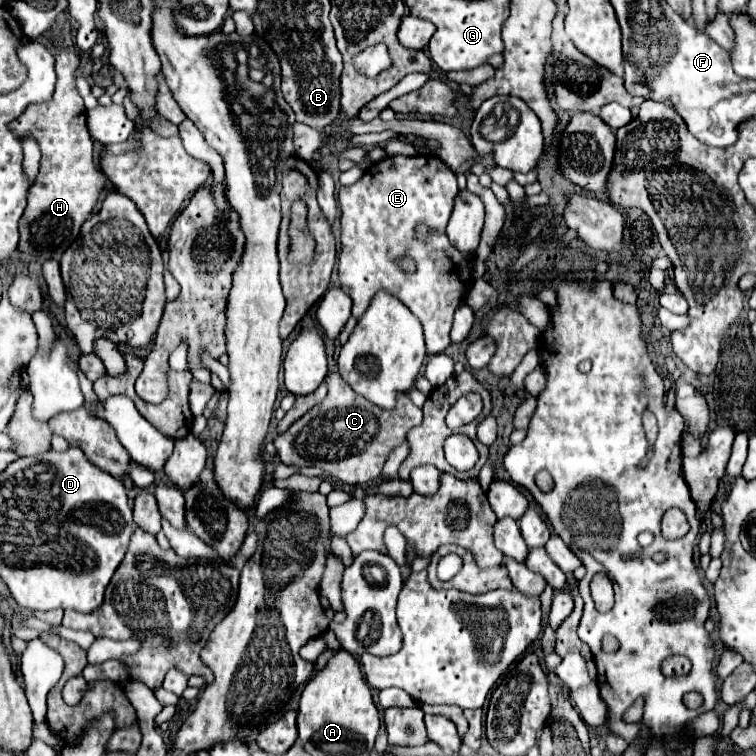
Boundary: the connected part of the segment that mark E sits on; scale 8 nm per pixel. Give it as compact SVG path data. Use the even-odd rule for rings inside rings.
M433 155L385 157L377 163L371 163L369 169L363 173L363 177L355 185L341 187L337 193L337 203L341 211L339 215L339 221L341 221L339 281L341 281L341 289L353 299L353 315L359 319L369 307L377 291L383 289L391 293L393 297L403 301L413 311L413 315L417 315L419 321L423 323L429 355L445 351L445 347L451 343L449 331L453 325L453 315L465 303L465 295L473 285L471 257L467 257L467 253L463 255L461 251L457 251L445 233L449 215L453 211L453 199L457 193L459 189L457 189L455 173L439 157L433 157ZM421 223L429 227L429 235L425 241L417 239L417 233L415 233L415 227ZM405 257L415 261L415 271L407 273L399 267L399 259L405 259Z

